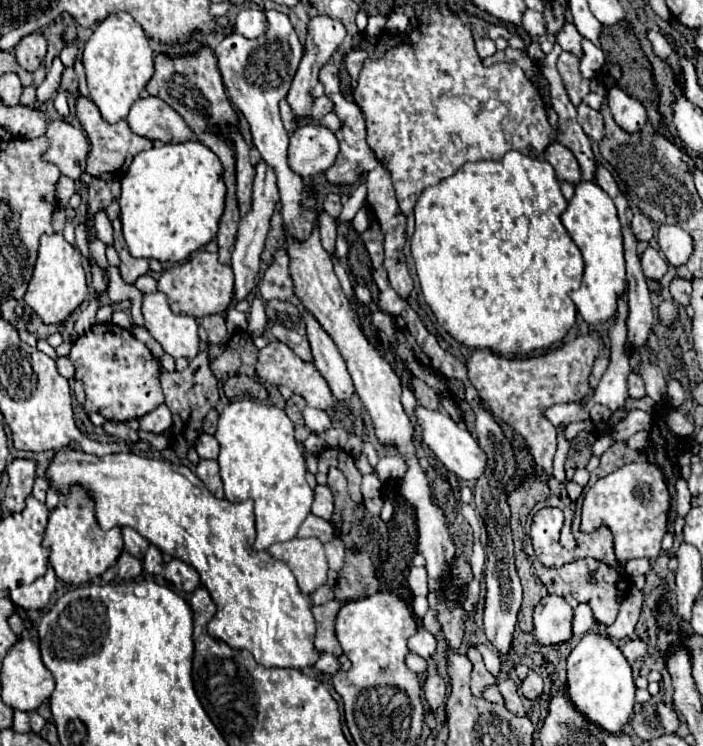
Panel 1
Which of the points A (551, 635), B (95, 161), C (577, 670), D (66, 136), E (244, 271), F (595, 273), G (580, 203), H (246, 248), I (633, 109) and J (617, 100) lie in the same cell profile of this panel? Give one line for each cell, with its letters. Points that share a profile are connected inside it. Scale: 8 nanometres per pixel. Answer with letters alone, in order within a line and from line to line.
A
B
C
D
E H
F G
I J

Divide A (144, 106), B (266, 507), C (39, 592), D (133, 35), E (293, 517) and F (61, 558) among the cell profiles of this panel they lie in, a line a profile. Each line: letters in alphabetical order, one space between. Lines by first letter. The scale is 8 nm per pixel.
A
B E
C
D
F

